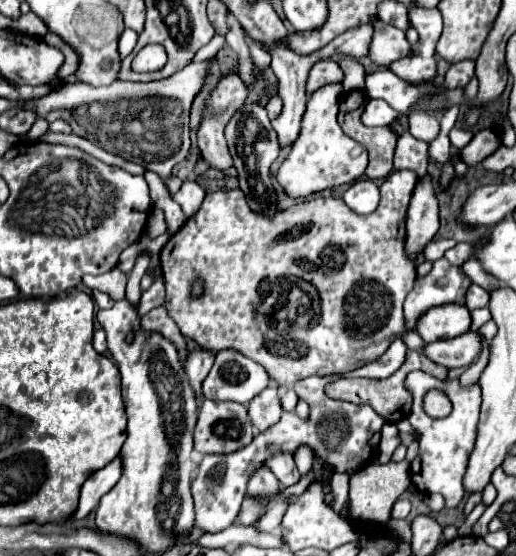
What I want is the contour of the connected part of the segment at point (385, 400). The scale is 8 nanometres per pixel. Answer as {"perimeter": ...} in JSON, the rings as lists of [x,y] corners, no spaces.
{"perimeter":[[[408,352],[406,354],[406,360],[404,364],[398,368],[398,372],[394,372],[390,378],[382,380],[382,382],[370,382],[366,378],[340,378],[340,380],[334,380],[326,386],[326,394],[330,398],[340,398],[340,400],[350,400],[350,402],[355,404],[370,404],[386,422],[398,422],[402,418],[406,418],[410,414],[410,406],[412,406],[412,398],[410,398],[410,392],[402,386],[406,374],[410,370],[424,370],[428,374],[438,374],[438,378],[446,378],[448,370],[438,366],[438,364],[432,364],[424,354],[418,354],[418,352]]]}

